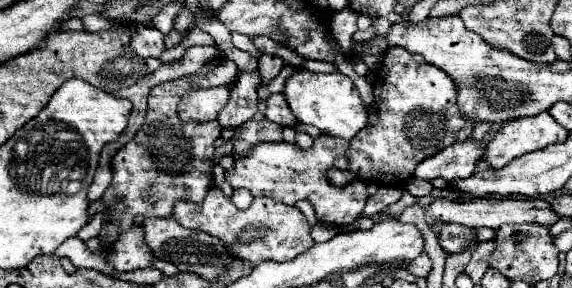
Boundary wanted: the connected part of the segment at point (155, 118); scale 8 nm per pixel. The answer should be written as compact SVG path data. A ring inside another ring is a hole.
M220 56L214 58L198 74L190 78L178 78L174 82L164 82L152 88L148 96L148 110L144 124L140 128L142 142L138 146L128 142L122 148L122 156L112 160L112 184L104 192L104 210L110 212L110 222L118 228L118 240L106 250L106 260L118 272L132 272L138 268L150 268L156 260L144 240L144 226L136 224L136 216L158 216L170 218L176 200L190 200L200 204L212 186L212 168L214 168L214 140L222 134L218 120L204 124L184 122L178 116L180 98L192 88L212 88L212 86L232 86L238 76L238 66ZM120 198L120 202L118 202Z

